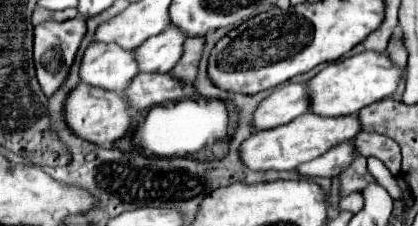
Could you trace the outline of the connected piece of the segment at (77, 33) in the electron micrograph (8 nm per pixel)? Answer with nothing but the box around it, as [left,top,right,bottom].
[34,17,86,97]

